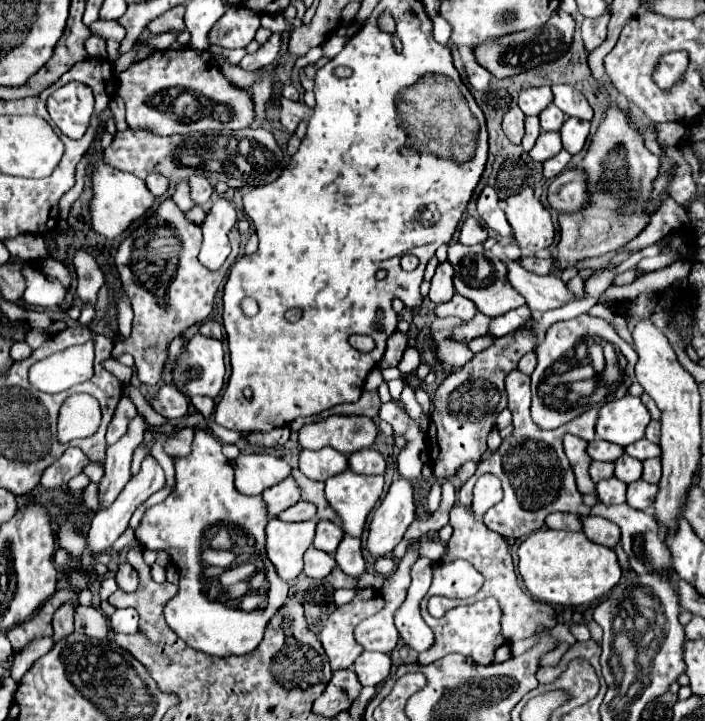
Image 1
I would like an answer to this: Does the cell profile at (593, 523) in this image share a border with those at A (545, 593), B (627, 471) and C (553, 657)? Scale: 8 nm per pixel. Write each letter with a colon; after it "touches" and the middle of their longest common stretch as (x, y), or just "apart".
A: touches (595, 542)
B: apart
C: apart

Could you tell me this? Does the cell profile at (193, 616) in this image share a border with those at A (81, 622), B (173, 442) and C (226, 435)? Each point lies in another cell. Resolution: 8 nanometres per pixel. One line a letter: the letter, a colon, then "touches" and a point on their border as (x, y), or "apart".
A: apart
B: touches (190, 447)
C: touches (213, 435)

